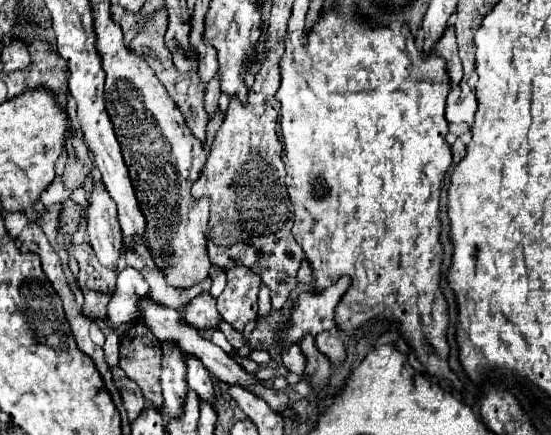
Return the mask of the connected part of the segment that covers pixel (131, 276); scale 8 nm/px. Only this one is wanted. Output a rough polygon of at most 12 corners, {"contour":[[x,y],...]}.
{"contour":[[137,269],[117,273],[115,295],[107,307],[113,329],[139,319],[137,299],[149,285]]}

